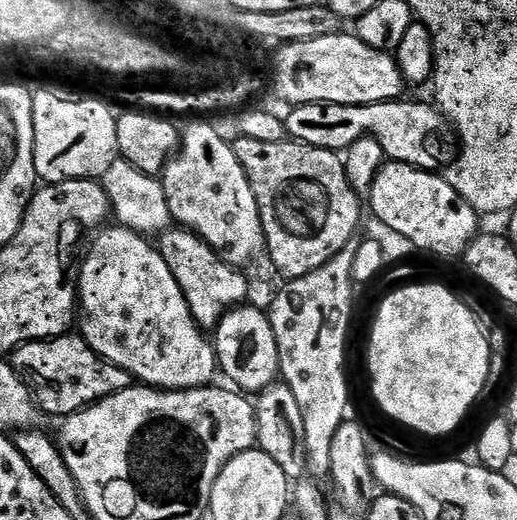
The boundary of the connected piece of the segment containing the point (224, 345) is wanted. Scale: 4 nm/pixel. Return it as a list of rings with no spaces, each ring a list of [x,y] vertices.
[[[237,305],[223,314],[213,329],[212,345],[218,360],[218,370],[226,373],[230,381],[227,383],[254,396],[279,381],[280,348],[276,348],[276,332],[272,332],[269,313],[248,305]]]

